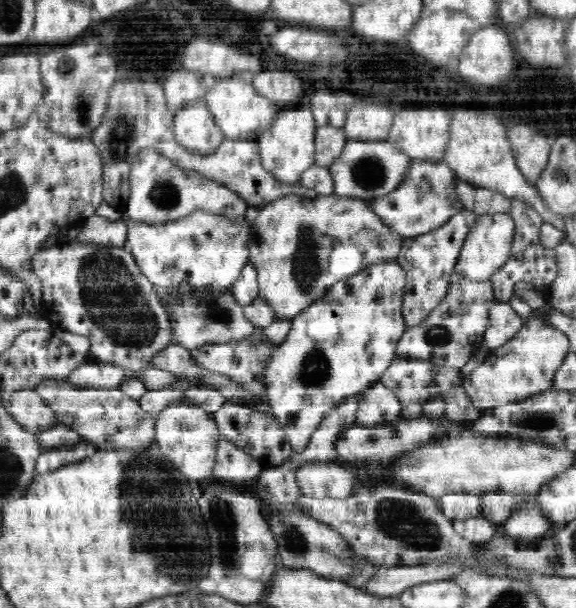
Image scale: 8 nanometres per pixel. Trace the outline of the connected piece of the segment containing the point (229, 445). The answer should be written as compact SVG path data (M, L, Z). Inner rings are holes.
M220 439L216 451L216 464L212 473L213 480L227 482L255 481L262 472L259 461L229 440Z

